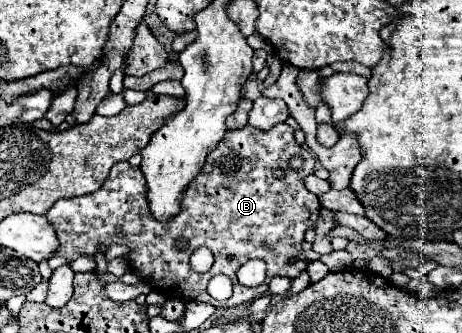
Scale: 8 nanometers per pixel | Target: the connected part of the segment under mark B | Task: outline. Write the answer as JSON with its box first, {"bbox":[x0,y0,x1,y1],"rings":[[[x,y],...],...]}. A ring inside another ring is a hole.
{"bbox":[45,123,321,309],"rings":[[[247,123],[241,129],[227,131],[211,155],[207,155],[203,171],[199,171],[187,185],[187,191],[183,191],[179,215],[167,223],[159,223],[149,213],[143,173],[127,161],[119,161],[111,167],[111,173],[99,191],[61,199],[45,217],[55,227],[59,239],[55,255],[75,261],[77,257],[99,253],[103,245],[127,245],[129,255],[125,259],[129,261],[131,271],[165,299],[201,301],[227,309],[263,295],[273,275],[297,277],[307,269],[309,261],[297,257],[303,253],[301,243],[305,231],[315,227],[321,211],[317,195],[309,193],[303,185],[305,175],[311,175],[313,167],[315,157],[295,141],[293,127],[277,123],[271,131],[255,131],[255,127]],[[291,155],[303,157],[299,173],[289,169]],[[275,169],[281,169],[285,177],[275,177]],[[181,239],[187,243],[183,249],[179,247]],[[197,245],[207,245],[215,255],[215,263],[207,273],[195,273],[189,267],[189,255]],[[263,245],[269,245],[271,251],[265,251]],[[229,255],[233,255],[231,261],[227,259]],[[249,259],[263,259],[267,263],[267,277],[259,287],[245,287],[237,281],[237,269]],[[219,273],[227,275],[233,283],[233,295],[227,301],[217,301],[207,293],[207,283]]]}

